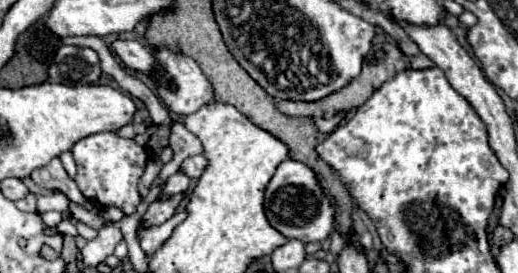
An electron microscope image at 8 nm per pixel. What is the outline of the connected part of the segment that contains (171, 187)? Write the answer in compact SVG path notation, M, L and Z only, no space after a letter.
M177 171L173 177L169 177L169 181L165 183L165 189L161 193L163 193L163 197L173 197L173 195L187 191L187 187L189 187L189 177L183 175L181 171Z

